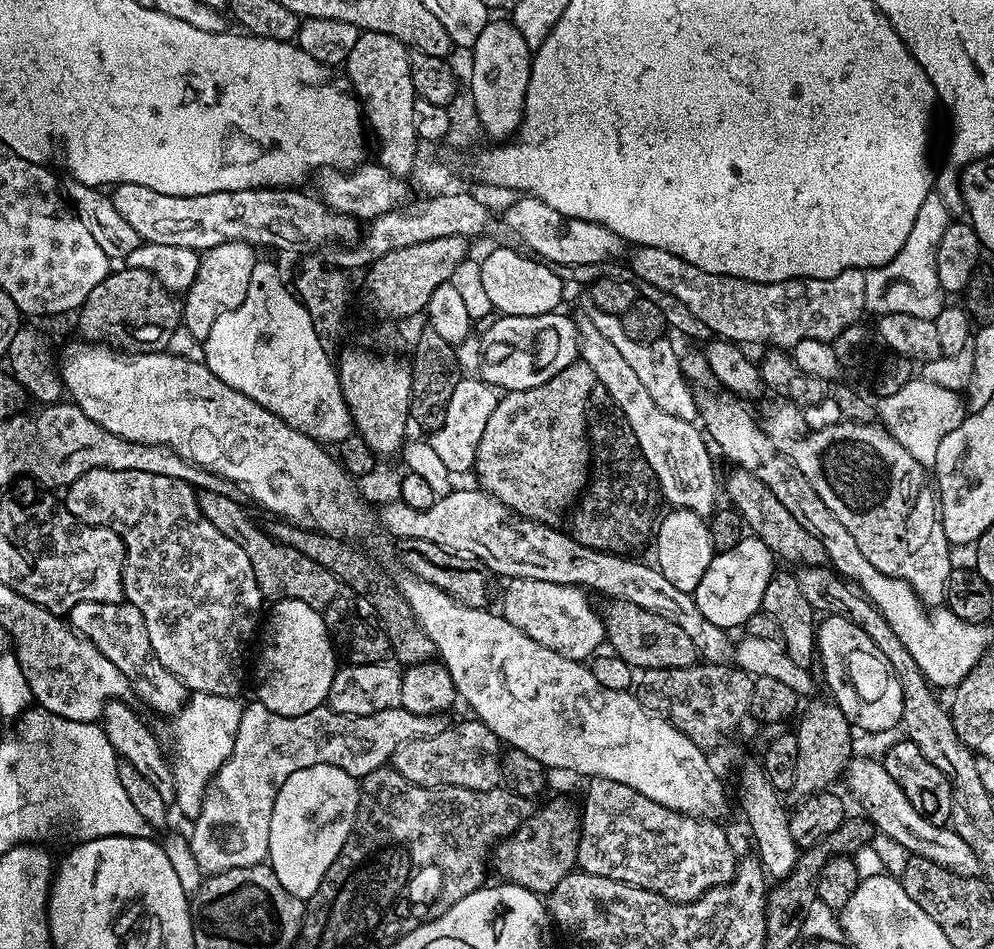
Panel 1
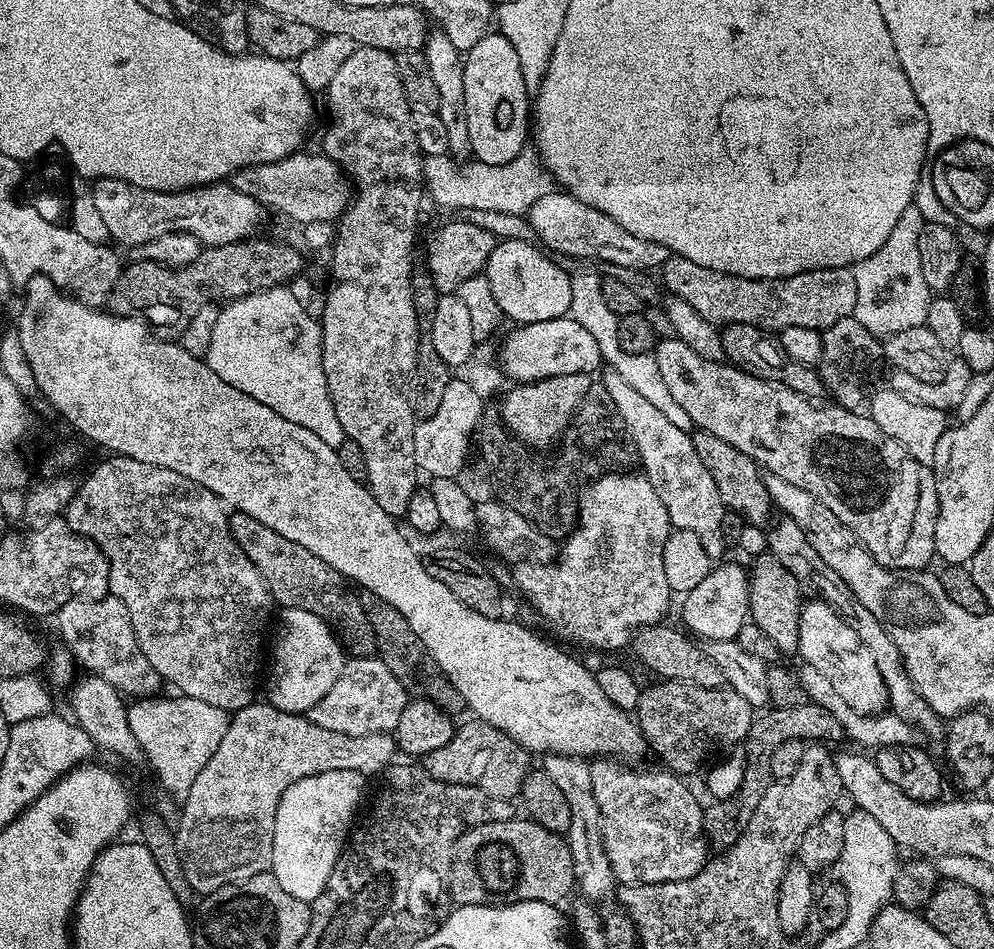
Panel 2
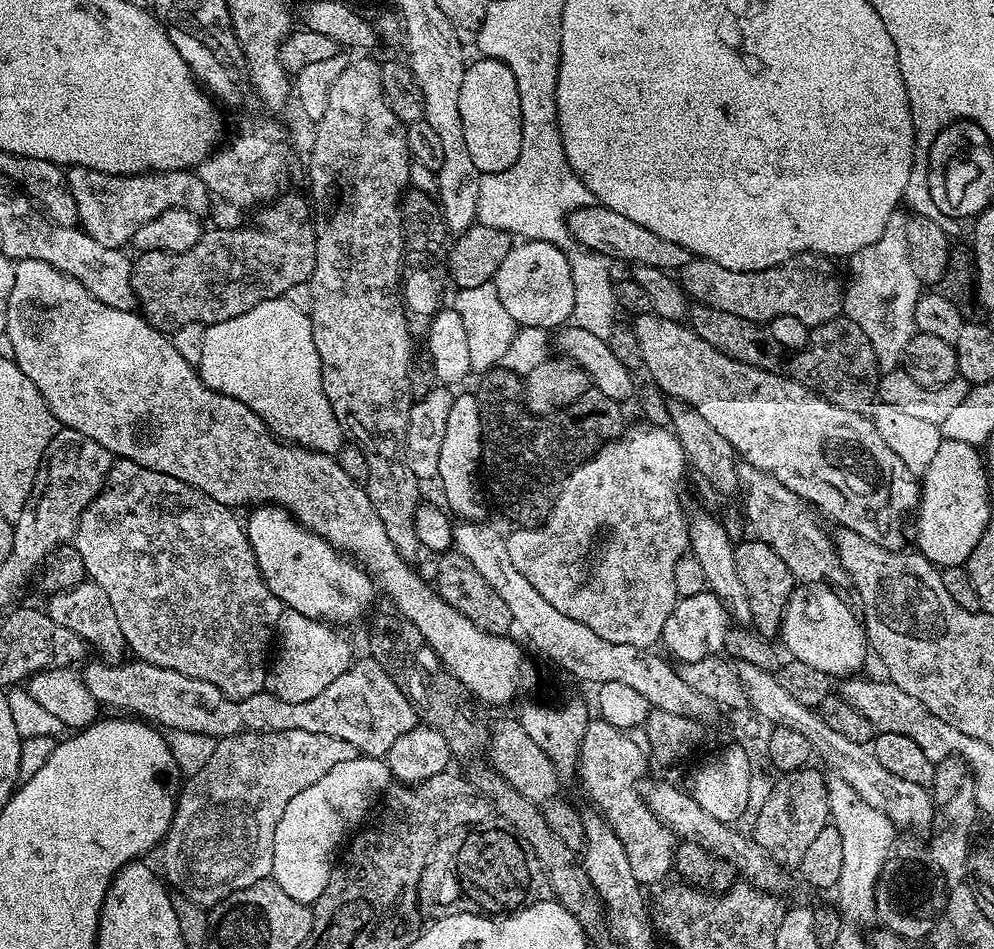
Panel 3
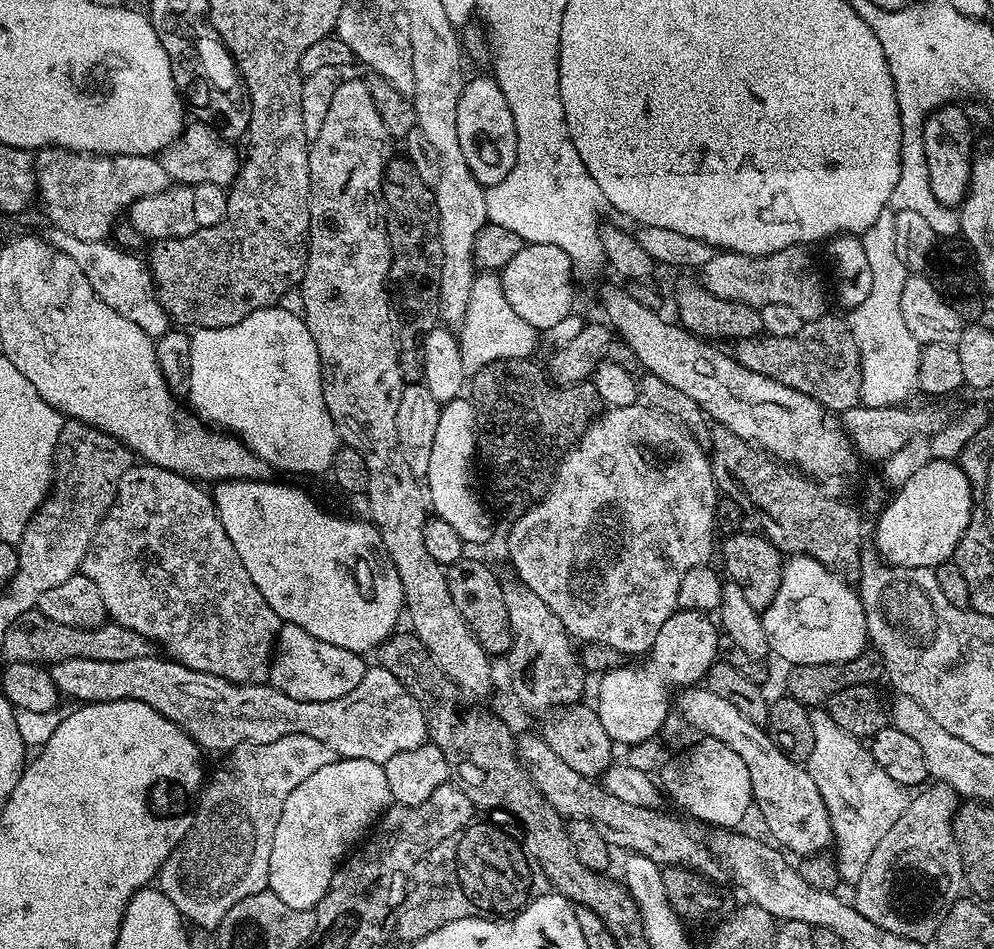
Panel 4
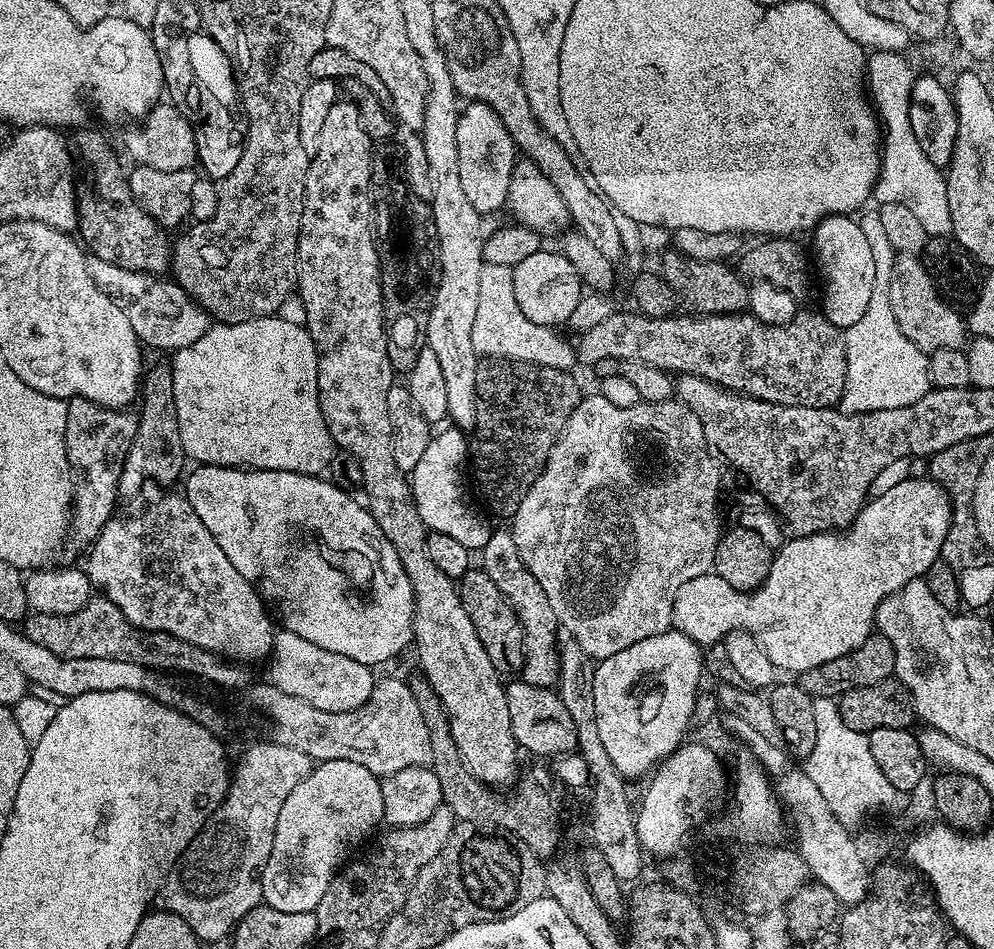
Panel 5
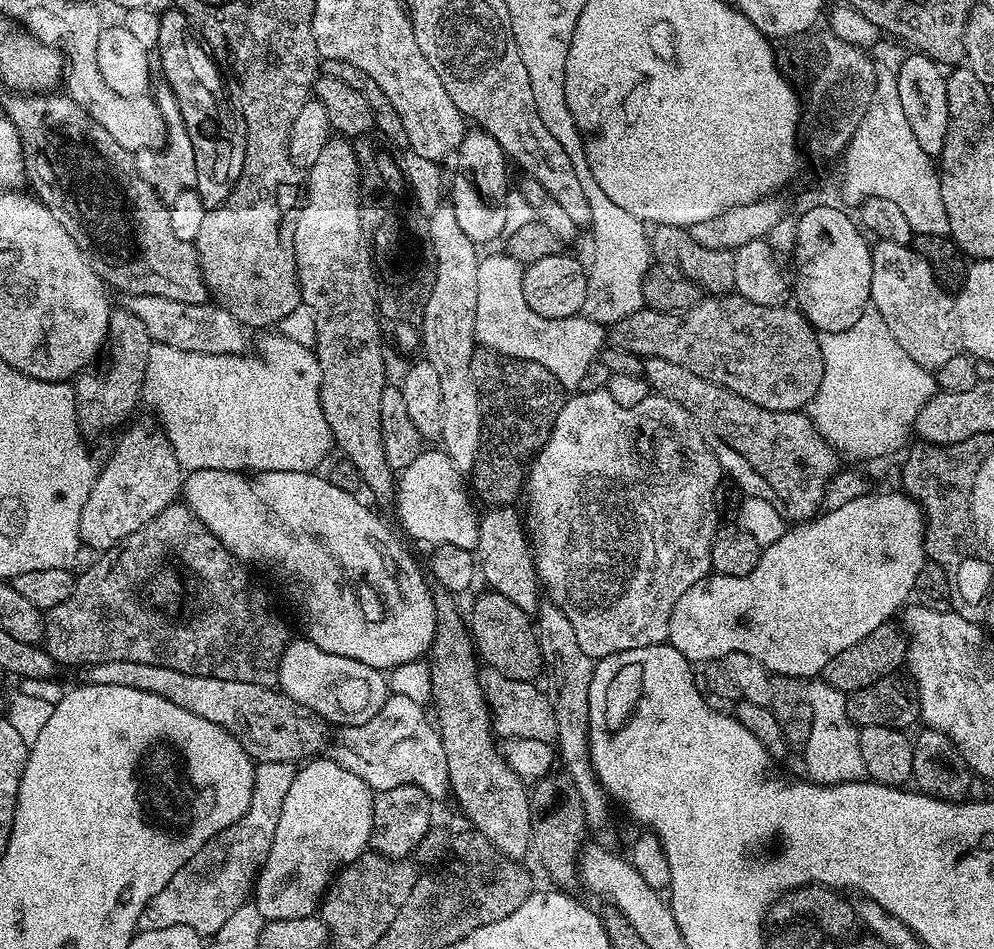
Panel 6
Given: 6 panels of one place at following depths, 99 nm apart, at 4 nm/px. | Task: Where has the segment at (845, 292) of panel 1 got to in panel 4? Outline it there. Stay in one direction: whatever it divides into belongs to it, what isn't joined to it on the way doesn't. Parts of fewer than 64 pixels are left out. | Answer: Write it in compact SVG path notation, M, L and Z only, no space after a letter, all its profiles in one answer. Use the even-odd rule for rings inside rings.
M799 244L765 256L747 256L746 254L720 250L712 255L710 262L706 262L706 266L702 270L702 283L706 290L710 290L710 294L714 294L718 298L742 302L750 305L751 308L759 309L766 306L791 306L806 322L817 320L818 317L829 311L830 288L829 285L828 288L824 285L824 276L820 273L815 258L808 252L811 251Z

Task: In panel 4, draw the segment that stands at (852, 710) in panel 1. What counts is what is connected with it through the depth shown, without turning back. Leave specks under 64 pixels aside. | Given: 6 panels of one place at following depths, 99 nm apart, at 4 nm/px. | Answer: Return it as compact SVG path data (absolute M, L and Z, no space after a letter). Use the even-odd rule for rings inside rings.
M793 556L785 563L778 594L774 594L774 602L763 609L760 621L766 630L771 655L781 656L788 666L846 662L862 654L870 644L859 591L849 581L829 572L826 566L809 556Z

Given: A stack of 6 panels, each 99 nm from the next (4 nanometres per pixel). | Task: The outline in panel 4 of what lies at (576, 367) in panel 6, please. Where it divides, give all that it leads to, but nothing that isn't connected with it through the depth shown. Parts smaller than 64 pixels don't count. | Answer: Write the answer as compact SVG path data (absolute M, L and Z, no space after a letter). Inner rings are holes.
M481 271L470 286L470 300L466 302L466 318L458 326L458 339L462 366L465 373L475 374L482 366L506 358L527 360L538 348L538 331L530 326L521 315L514 312L506 295L503 294L502 282L494 272Z

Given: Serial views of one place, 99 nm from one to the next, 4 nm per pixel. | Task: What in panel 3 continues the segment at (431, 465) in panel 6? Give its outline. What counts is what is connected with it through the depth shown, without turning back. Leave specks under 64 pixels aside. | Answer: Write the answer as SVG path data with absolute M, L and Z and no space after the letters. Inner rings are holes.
M471 391L453 395L450 418L446 420L446 434L442 438L442 454L438 458L436 476L440 480L440 488L444 491L443 503L457 517L468 522L480 522L485 519L484 504L480 501L480 488L476 485L476 472L481 471L482 418L480 407Z

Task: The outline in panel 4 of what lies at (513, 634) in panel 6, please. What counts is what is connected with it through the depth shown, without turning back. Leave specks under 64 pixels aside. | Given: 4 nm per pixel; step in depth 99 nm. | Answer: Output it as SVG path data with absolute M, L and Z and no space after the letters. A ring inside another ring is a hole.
M465 558L447 565L450 598L458 606L458 614L466 626L476 635L478 642L487 650L489 657L503 657L512 645L512 627L506 614L506 598L502 594L502 580L498 578L480 560Z

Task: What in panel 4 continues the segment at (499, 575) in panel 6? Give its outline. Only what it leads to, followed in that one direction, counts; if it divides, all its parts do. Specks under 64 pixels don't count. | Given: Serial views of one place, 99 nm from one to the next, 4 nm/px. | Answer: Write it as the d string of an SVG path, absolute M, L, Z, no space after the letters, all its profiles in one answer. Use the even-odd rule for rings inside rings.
M519 582L502 583L502 594L506 598L506 614L510 618L512 627L512 645L506 654L506 661L508 660L508 680L512 683L513 694L532 712L545 711L544 713L547 713L549 710L581 703L585 699L584 676L586 677L586 669L578 652L572 649L573 639L565 632L562 622L558 622L554 610L550 610L550 606L546 606L546 602L542 602L542 598L535 596L524 584Z

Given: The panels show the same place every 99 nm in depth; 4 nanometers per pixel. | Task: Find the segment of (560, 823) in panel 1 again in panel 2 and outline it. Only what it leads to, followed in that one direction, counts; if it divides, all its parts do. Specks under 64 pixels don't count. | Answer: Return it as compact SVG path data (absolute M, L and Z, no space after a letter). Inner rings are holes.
M523 818L524 820L488 820L485 824L476 824L465 827L464 831L456 837L454 847L456 849L450 852L450 860L452 856L452 873L449 871L446 876L446 887L450 893L451 899L457 905L466 904L517 904L518 902L526 902L533 900L534 902L546 902L547 904L559 905L560 900L567 898L571 892L574 892L576 883L576 875L572 872L572 859L570 858L570 850L568 849L568 841L561 833L551 832L541 826L535 824L531 818Z

